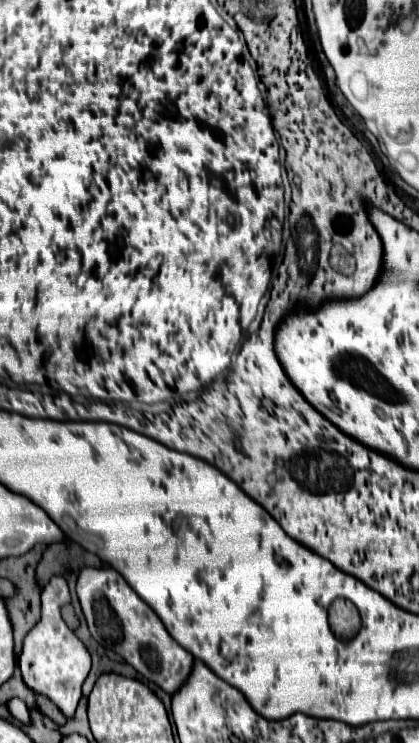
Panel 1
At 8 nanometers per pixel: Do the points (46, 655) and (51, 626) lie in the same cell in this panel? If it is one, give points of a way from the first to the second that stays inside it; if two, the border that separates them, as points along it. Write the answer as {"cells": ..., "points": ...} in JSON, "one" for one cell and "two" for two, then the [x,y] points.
{"cells":"one","points":[[42,646]]}

